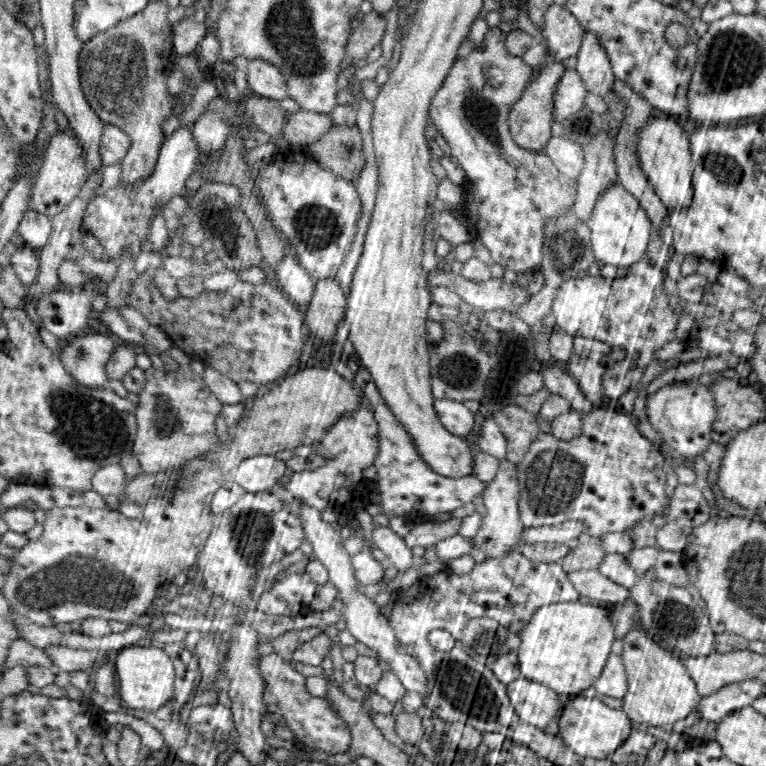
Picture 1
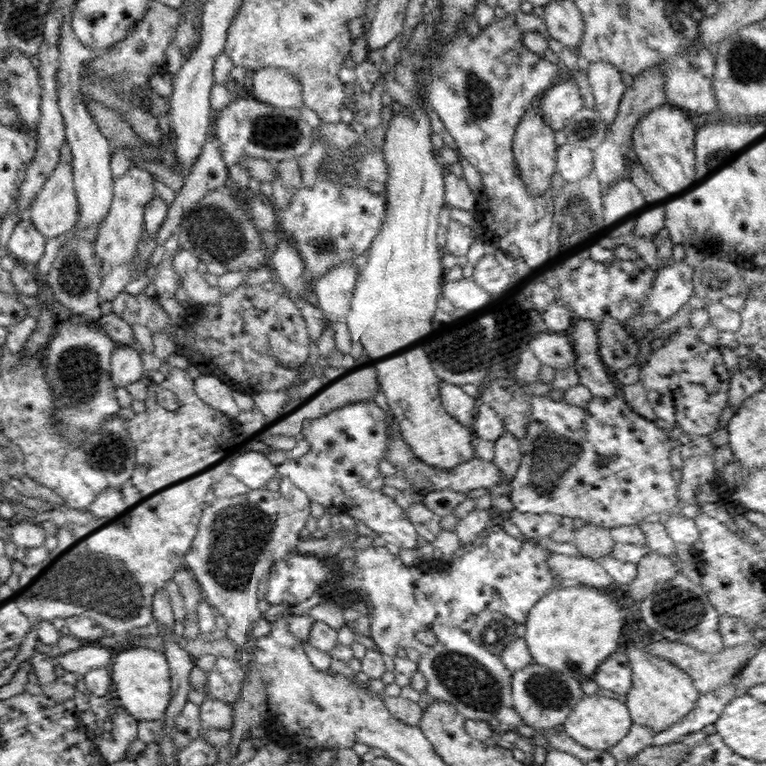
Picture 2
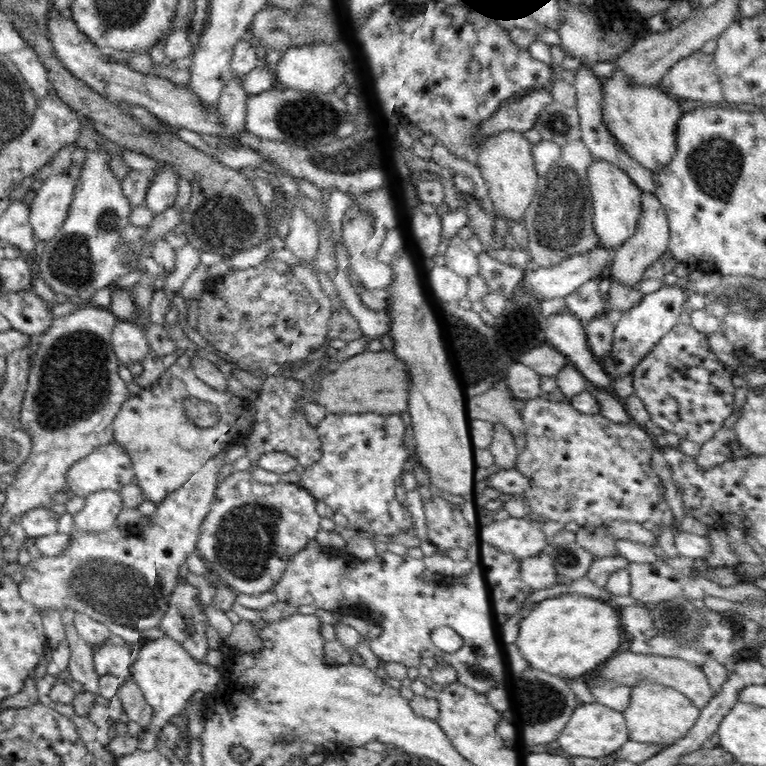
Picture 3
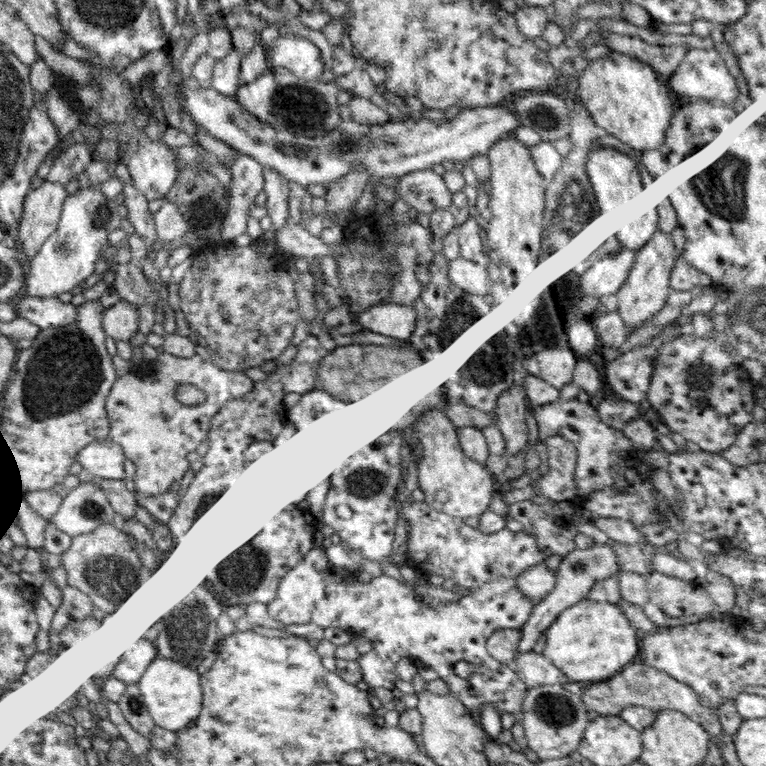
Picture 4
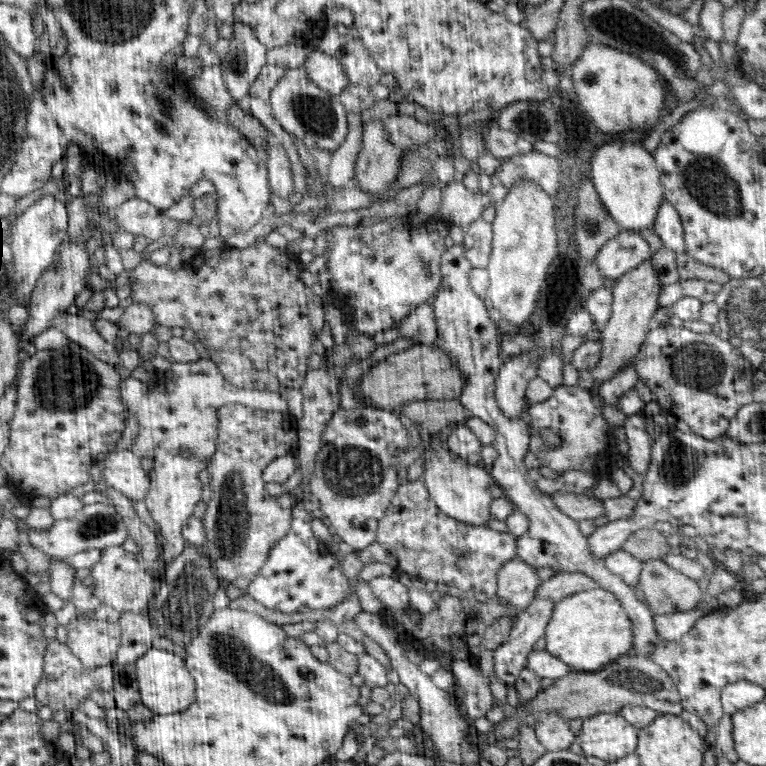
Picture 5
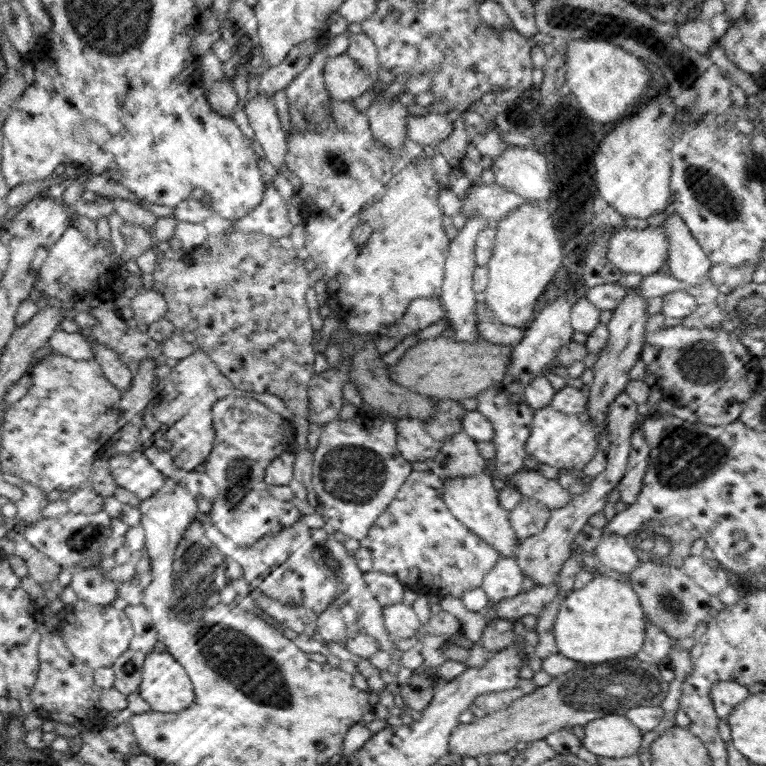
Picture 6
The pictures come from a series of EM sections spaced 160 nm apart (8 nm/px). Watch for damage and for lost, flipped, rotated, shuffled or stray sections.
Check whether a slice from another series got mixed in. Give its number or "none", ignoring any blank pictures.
none

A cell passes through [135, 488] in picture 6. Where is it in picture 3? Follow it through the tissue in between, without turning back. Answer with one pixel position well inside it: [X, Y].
[108, 468]

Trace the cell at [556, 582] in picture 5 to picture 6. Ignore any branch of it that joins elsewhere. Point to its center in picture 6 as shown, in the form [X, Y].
[532, 603]

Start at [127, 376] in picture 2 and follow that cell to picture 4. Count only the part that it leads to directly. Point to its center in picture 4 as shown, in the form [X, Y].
[121, 321]

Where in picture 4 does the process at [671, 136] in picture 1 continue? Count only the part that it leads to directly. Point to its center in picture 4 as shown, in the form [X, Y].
[625, 95]

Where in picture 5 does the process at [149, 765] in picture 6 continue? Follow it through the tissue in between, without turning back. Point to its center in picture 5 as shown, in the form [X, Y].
[123, 754]

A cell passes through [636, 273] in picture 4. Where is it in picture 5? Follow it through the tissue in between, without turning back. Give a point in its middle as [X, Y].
[635, 297]

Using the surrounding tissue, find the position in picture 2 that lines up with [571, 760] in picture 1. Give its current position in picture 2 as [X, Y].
[572, 750]

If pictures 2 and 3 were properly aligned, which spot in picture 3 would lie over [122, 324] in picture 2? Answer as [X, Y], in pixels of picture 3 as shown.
[124, 314]

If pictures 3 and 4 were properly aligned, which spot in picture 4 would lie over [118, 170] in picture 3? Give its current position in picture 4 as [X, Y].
[110, 160]

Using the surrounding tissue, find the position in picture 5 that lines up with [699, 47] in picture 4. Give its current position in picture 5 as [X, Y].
[702, 51]

